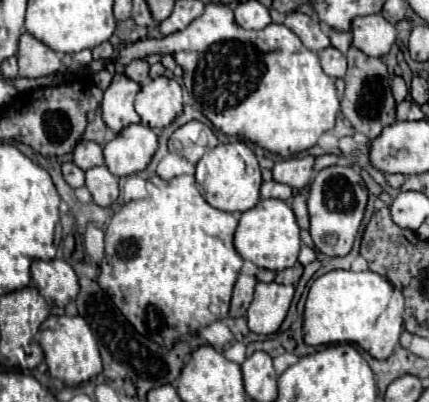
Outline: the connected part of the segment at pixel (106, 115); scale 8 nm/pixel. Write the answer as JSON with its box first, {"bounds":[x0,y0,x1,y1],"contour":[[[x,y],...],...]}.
{"bounds":[103,74,141,134],"contour":[[[115,74],[113,82],[103,94],[103,122],[115,134],[119,134],[129,124],[137,124],[141,118],[137,116],[133,102],[141,92],[141,84],[127,78],[125,74]]]}

